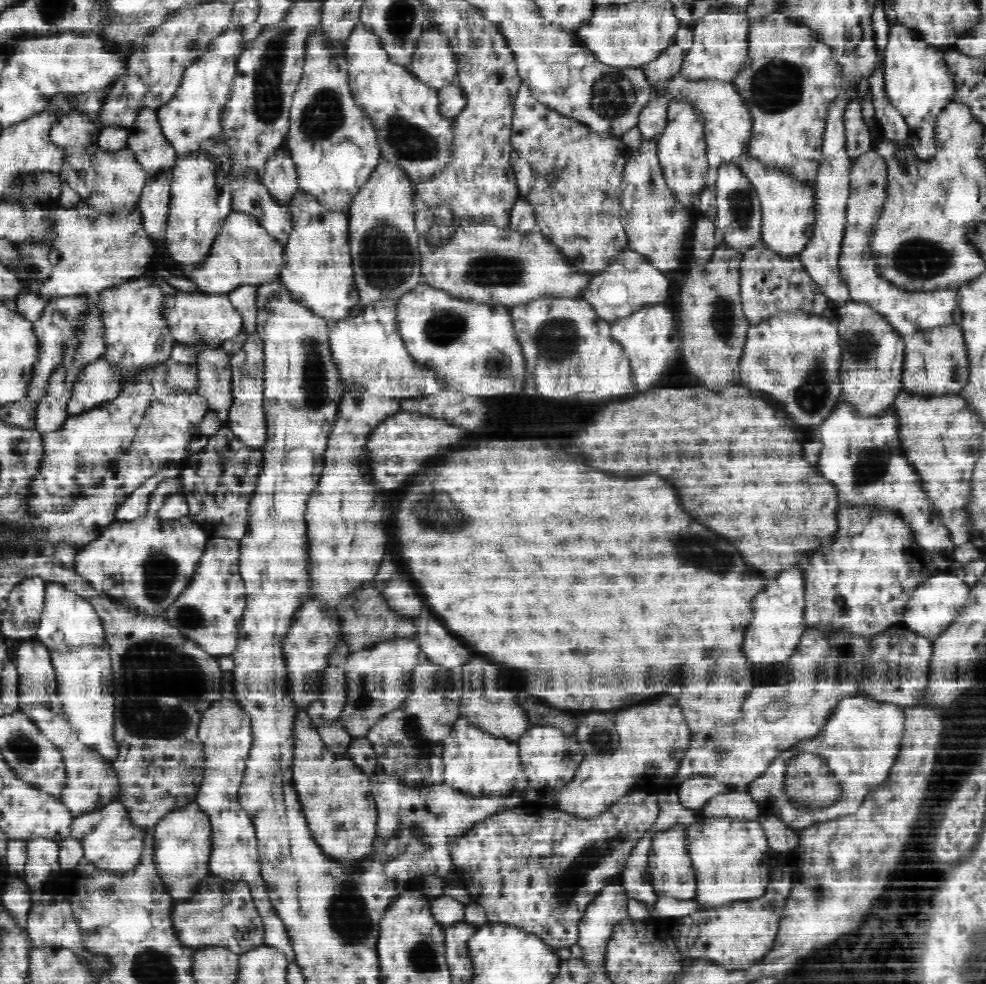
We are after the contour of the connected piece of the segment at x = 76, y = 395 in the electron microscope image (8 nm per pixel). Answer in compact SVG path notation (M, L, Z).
M105 358L90 363L85 371L78 383L74 384L67 402L66 411L70 415L101 407L120 393L119 376Z

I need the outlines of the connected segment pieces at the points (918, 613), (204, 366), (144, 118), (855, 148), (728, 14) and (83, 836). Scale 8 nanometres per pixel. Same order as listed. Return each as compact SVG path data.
M938 572L914 589L910 600L906 602L902 622L916 634L933 641L940 632L944 632L946 626L950 626L956 620L956 616L966 606L968 596L970 596L970 588L960 578L948 572Z
M204 349L197 354L194 368L197 373L196 388L208 402L209 408L221 414L227 413L234 402L232 385L234 376L232 355L222 350Z
M142 110L128 132L127 146L136 154L149 180L169 174L181 155L166 138L157 111Z
M852 97L844 108L842 122L845 132L845 151L850 160L872 149L872 136L862 115L860 97Z
M728 9L706 13L692 26L693 38L690 48L685 52L681 72L685 76L698 79L714 79L731 82L746 64L749 44L747 15L740 16Z
M112 801L98 809L90 809L88 812L82 812L76 816L72 816L70 820L70 837L78 840L82 844L83 856L96 864L98 868L110 869L112 872L126 872L132 870L134 864L138 864L138 856L142 854L142 828L134 826L132 821L128 818L126 807L120 801Z

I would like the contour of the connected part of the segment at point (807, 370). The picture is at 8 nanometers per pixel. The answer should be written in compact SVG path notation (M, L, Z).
M793 312L773 316L756 325L751 325L748 331L748 342L740 360L740 382L750 390L760 390L774 402L782 404L784 416L790 416L800 426L816 426L826 420L832 411L841 404L839 393L839 364L841 358L838 329L829 320L809 313Z

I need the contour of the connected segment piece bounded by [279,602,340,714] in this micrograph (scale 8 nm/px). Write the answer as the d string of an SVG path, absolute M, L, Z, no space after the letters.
M306 602L302 604L292 618L290 628L286 630L286 634L279 641L279 650L284 652L284 665L288 670L288 697L294 703L294 712L298 714L306 710L307 706L318 698L319 694L312 690L320 689L320 678L322 678L322 670L326 668L326 656L330 654L330 642L334 640L334 636L338 636L340 628L338 628L338 620L334 620L334 616L326 616L326 612L322 612L322 608L318 608L318 604L314 602Z

